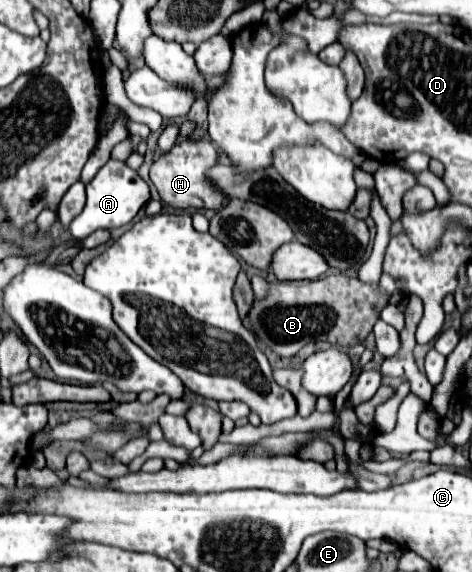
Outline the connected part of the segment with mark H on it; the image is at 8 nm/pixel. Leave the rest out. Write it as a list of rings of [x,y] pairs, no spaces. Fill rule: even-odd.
[[[192,136],[192,138],[194,138],[194,142],[184,140],[184,142],[176,144],[170,152],[162,154],[150,168],[150,180],[156,186],[162,202],[170,204],[172,208],[194,206],[194,208],[214,208],[214,210],[218,210],[226,202],[226,198],[224,198],[224,194],[220,194],[220,190],[210,186],[204,178],[206,170],[216,164],[218,154],[216,154],[210,140],[198,138],[198,136]]]

